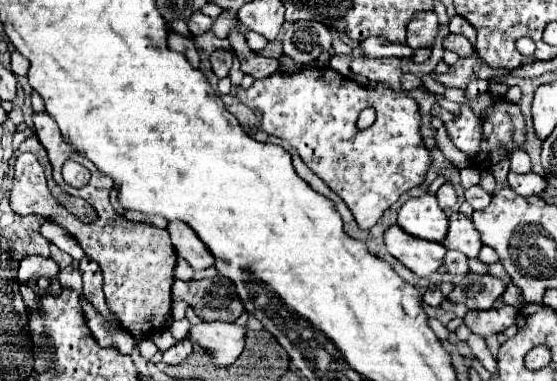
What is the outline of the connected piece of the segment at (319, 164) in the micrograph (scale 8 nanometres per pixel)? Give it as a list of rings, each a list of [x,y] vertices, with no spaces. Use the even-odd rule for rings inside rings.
[[[304,68],[304,70],[298,70],[298,72],[274,72],[274,74],[270,74],[270,78],[256,80],[248,90],[242,90],[242,88],[240,88],[240,90],[238,90],[238,98],[240,98],[246,106],[258,108],[258,110],[262,112],[262,130],[264,130],[266,134],[274,134],[274,136],[278,136],[278,138],[290,142],[290,144],[298,150],[302,162],[304,162],[316,176],[320,176],[320,178],[326,182],[326,186],[328,186],[330,190],[334,190],[334,192],[344,200],[344,204],[350,208],[350,212],[354,214],[354,218],[356,218],[356,222],[358,222],[358,226],[360,226],[362,230],[372,228],[372,226],[380,220],[380,216],[382,216],[404,192],[408,192],[408,190],[414,188],[414,186],[420,186],[420,184],[424,182],[424,178],[426,178],[428,168],[430,168],[430,152],[422,146],[422,144],[424,144],[424,142],[422,142],[422,134],[420,134],[422,118],[420,118],[420,106],[418,106],[418,102],[416,102],[412,96],[394,92],[394,90],[392,90],[390,86],[386,86],[386,84],[362,86],[362,84],[358,84],[358,82],[354,82],[354,80],[350,80],[350,78],[346,78],[346,76],[338,74],[338,72],[334,72],[334,70],[330,70],[330,68]],[[366,106],[374,106],[374,108],[376,108],[376,122],[374,122],[370,128],[358,128],[358,124],[356,124],[356,122],[358,122],[358,116],[360,116],[360,112],[362,112]]]

